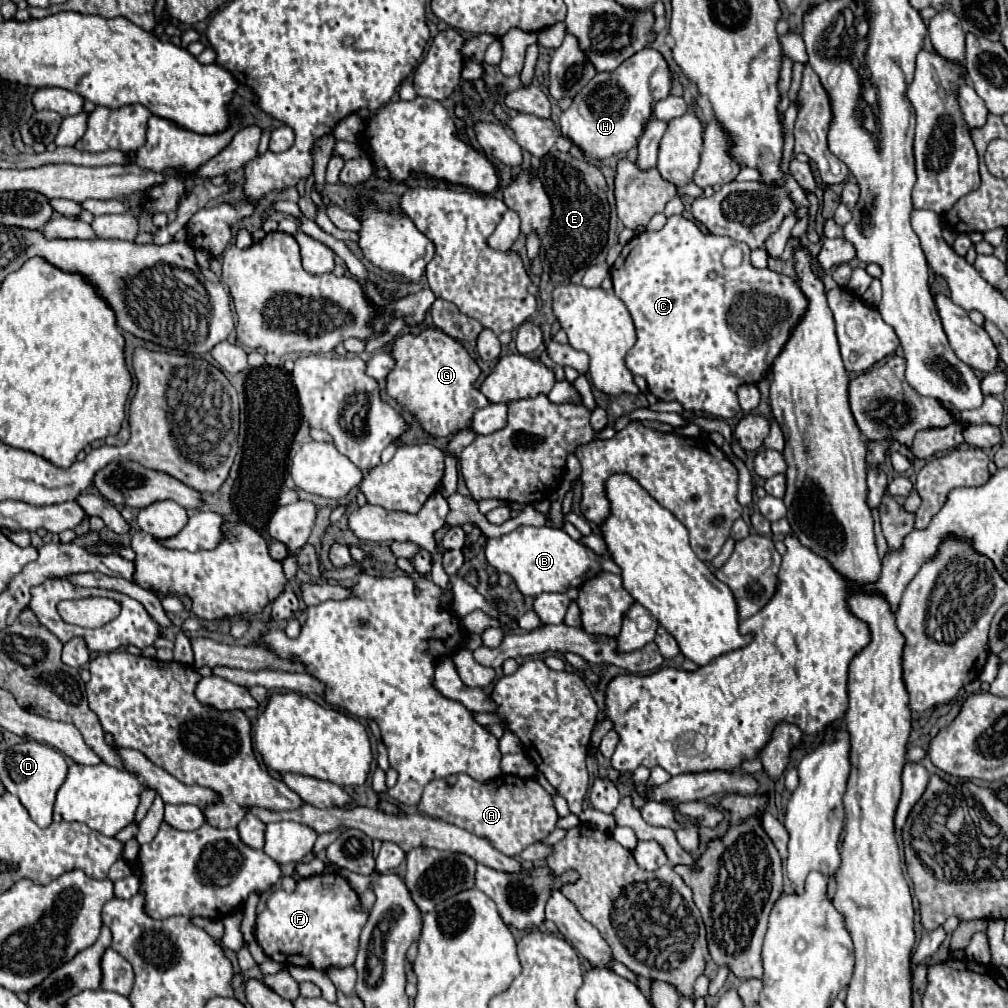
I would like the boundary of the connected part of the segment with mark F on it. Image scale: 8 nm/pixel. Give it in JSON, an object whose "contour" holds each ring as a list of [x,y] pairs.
{"contour":[[[321,873],[297,879],[293,893],[275,889],[267,897],[267,907],[255,919],[255,939],[265,955],[285,967],[313,967],[327,971],[329,967],[345,969],[355,963],[359,935],[369,913],[363,911],[359,895],[339,873]]]}

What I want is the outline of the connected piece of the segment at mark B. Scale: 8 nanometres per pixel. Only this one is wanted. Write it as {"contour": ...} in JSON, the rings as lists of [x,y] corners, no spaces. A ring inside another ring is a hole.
{"contour":[[[547,525],[517,527],[515,531],[507,535],[487,539],[485,559],[499,573],[511,575],[513,581],[517,583],[517,589],[527,597],[537,597],[539,593],[545,593],[545,591],[563,593],[571,587],[581,587],[583,581],[587,581],[599,571],[621,573],[621,567],[617,567],[615,561],[595,555],[583,543],[573,541],[563,529],[551,529]]]}

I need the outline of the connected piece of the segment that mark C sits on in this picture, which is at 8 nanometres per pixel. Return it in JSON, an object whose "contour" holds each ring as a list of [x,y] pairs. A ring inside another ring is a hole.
{"contour":[[[683,215],[669,217],[661,231],[645,231],[633,237],[611,267],[611,279],[615,295],[629,309],[637,329],[637,343],[625,357],[627,369],[633,375],[641,375],[659,401],[679,401],[687,411],[721,419],[729,419],[739,411],[739,385],[759,383],[765,377],[765,371],[773,365],[791,329],[807,309],[807,299],[795,279],[771,269],[753,267],[745,243],[733,241],[731,237],[705,235]],[[735,245],[743,251],[743,265],[727,269],[721,263],[721,255],[727,247]]]}

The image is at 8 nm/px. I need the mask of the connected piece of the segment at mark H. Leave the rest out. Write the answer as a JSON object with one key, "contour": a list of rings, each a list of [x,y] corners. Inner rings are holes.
{"contour":[[[651,47],[635,53],[631,59],[627,59],[621,67],[617,67],[613,73],[597,73],[573,99],[571,107],[567,111],[561,113],[559,117],[559,129],[563,133],[563,137],[571,139],[583,153],[587,159],[597,159],[597,161],[605,161],[609,157],[627,153],[629,149],[637,147],[637,141],[647,125],[647,121],[651,119],[653,113],[653,103],[657,103],[659,99],[665,99],[669,95],[671,89],[671,71],[663,59],[663,55]]]}

